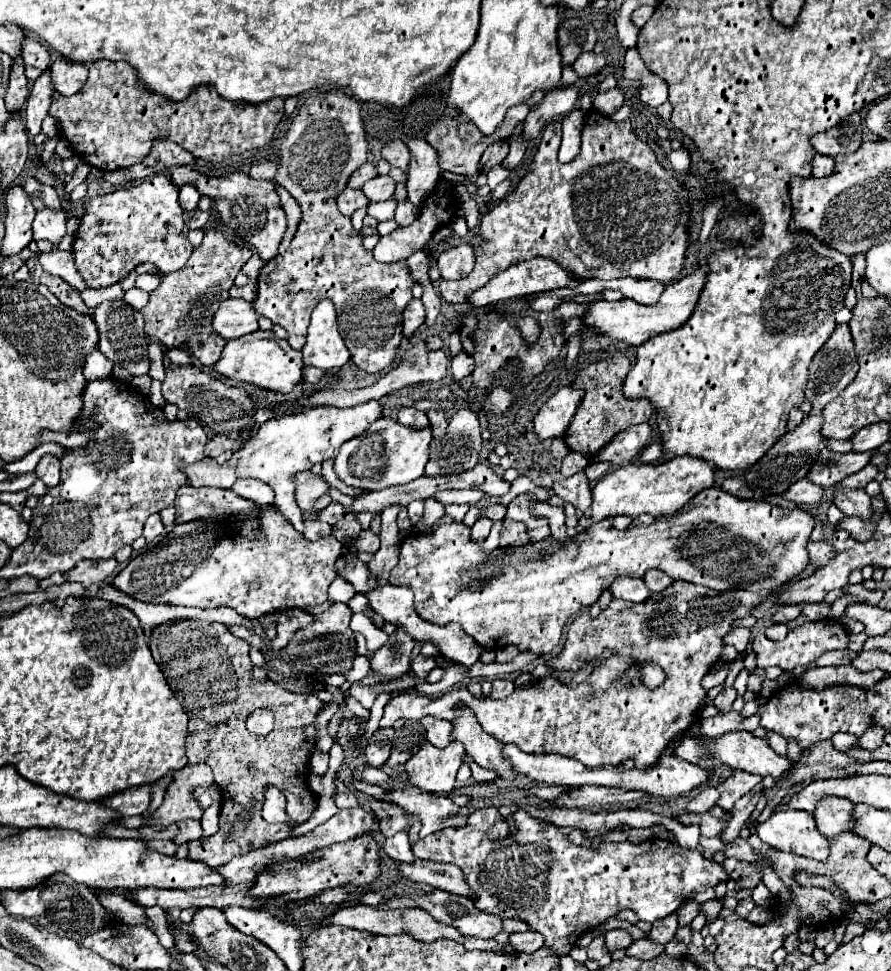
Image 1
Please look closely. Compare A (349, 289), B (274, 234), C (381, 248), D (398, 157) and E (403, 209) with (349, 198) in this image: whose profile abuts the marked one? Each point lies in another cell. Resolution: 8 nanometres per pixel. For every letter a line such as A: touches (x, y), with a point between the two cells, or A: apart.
A: touches (337, 204)
B: apart
C: apart
D: apart
E: apart

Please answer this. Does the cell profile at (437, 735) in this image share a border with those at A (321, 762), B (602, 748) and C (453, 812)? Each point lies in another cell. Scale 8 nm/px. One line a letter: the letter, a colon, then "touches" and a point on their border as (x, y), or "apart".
A: apart
B: touches (436, 716)
C: apart

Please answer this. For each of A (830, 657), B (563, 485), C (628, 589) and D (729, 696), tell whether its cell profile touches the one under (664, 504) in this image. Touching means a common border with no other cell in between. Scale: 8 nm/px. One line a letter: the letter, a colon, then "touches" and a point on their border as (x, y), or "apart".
A: apart
B: touches (591, 498)
C: apart
D: apart

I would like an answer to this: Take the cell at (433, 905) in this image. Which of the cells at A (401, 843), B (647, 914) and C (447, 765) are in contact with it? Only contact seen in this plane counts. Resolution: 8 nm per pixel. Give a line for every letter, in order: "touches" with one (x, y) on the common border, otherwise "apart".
A: apart
B: touches (487, 911)
C: apart

